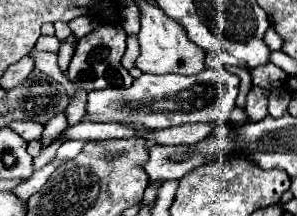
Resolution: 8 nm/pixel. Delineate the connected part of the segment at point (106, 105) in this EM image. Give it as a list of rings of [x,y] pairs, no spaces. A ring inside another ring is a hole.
[[[203,69],[197,75],[141,75],[131,87],[99,89],[87,93],[87,121],[93,123],[137,123],[147,129],[165,129],[181,123],[229,121],[239,93],[239,77],[221,69]]]

